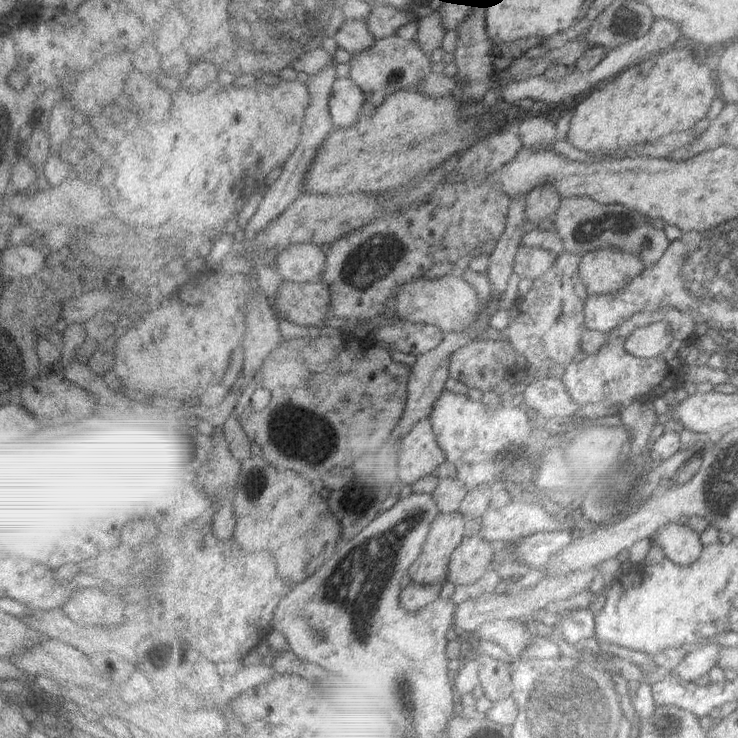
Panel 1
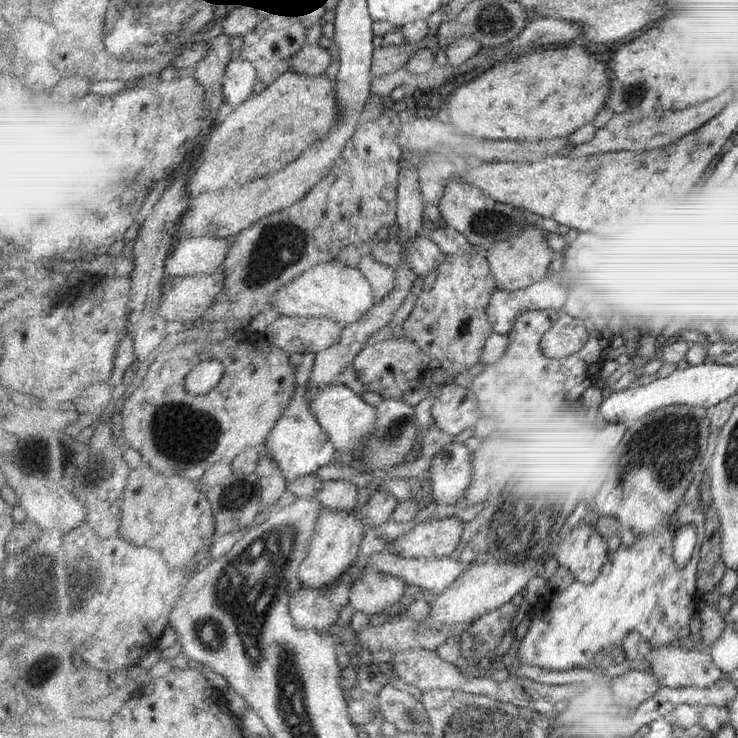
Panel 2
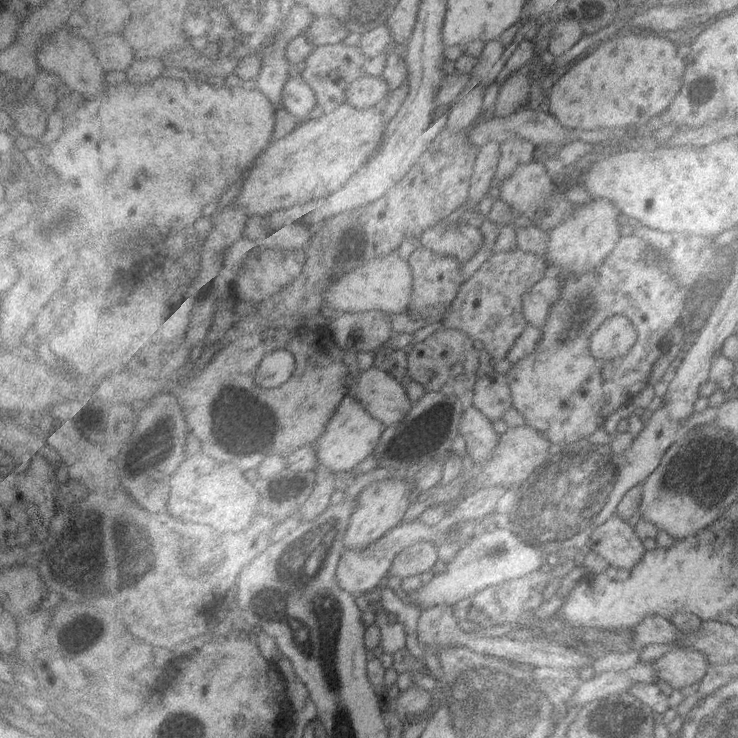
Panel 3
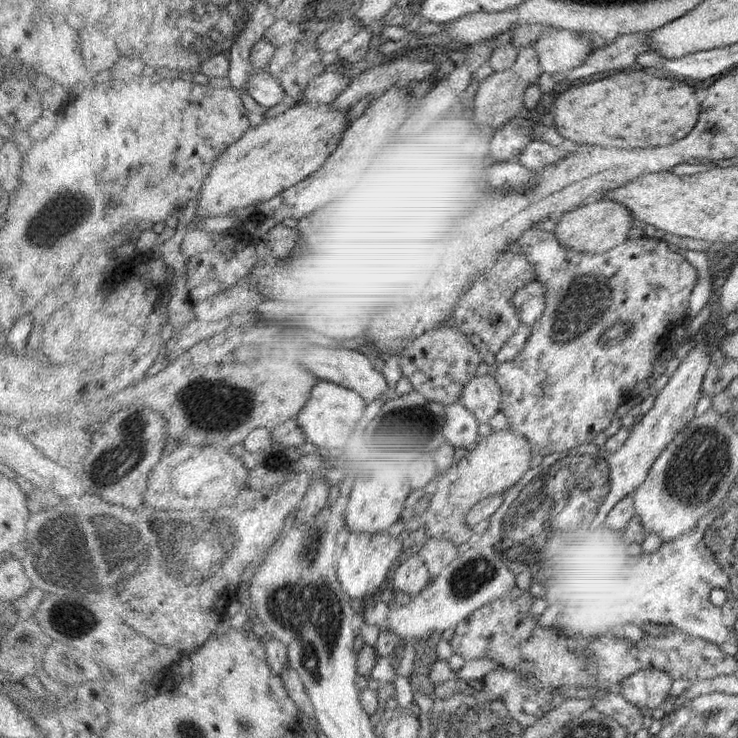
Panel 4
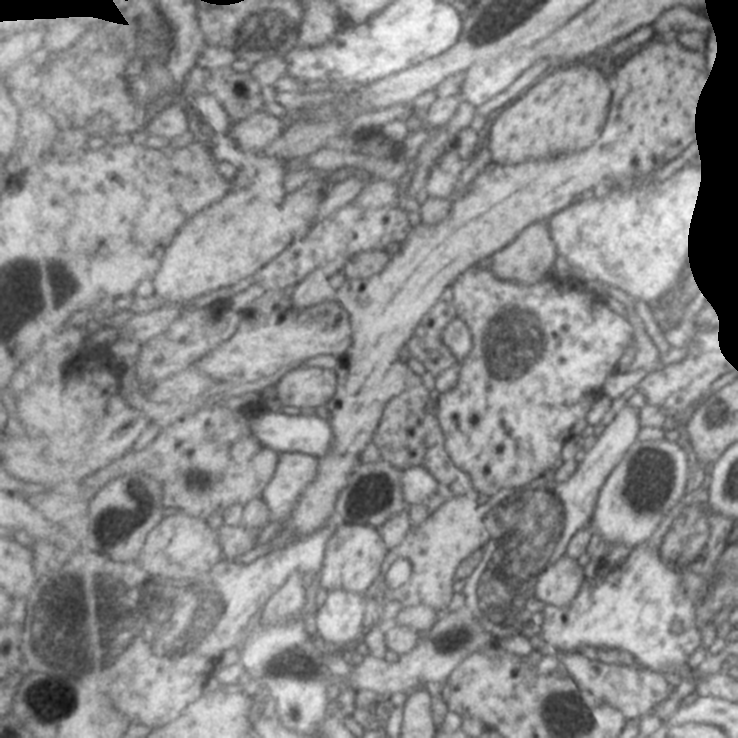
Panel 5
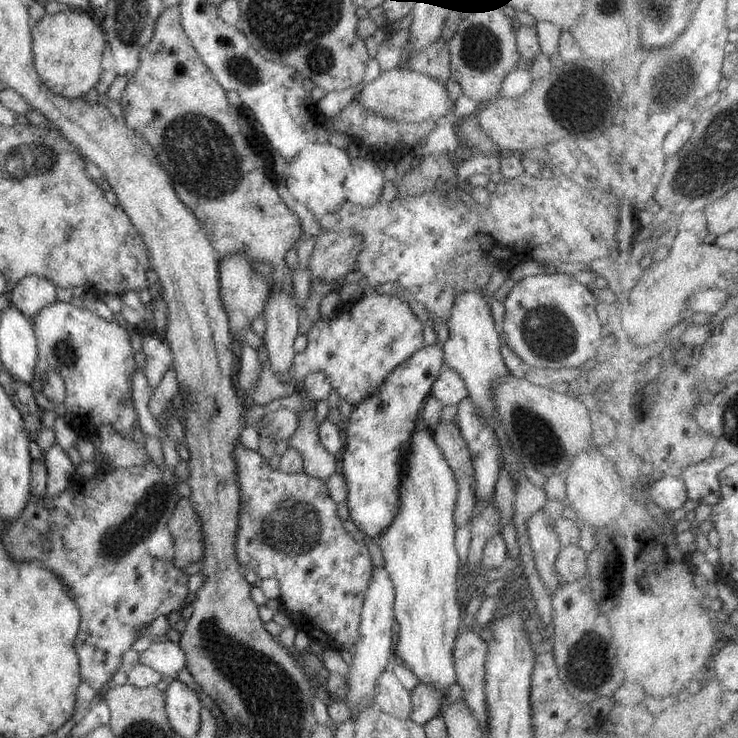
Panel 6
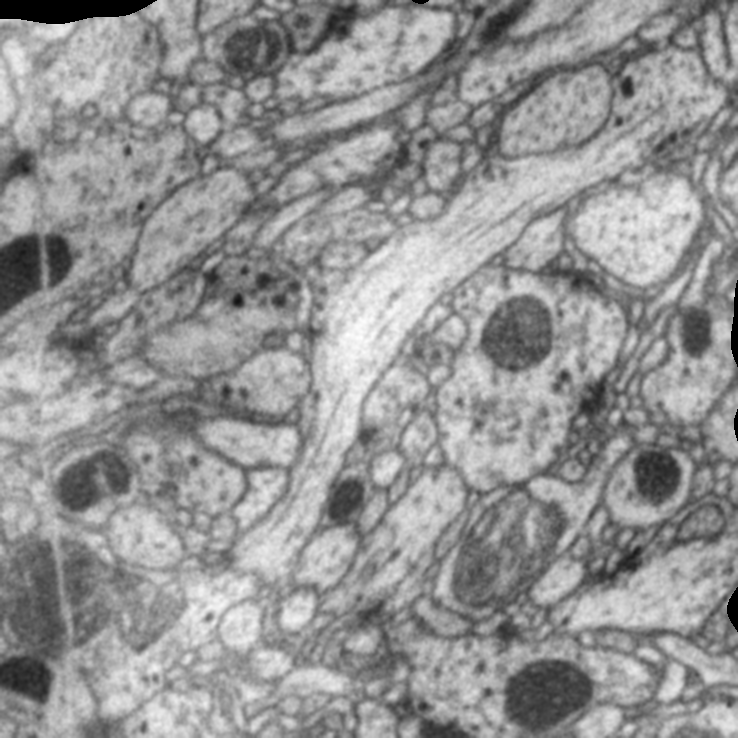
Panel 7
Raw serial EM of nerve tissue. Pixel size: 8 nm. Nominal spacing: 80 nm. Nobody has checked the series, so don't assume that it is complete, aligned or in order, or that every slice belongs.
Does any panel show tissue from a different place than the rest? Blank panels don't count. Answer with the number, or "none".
6

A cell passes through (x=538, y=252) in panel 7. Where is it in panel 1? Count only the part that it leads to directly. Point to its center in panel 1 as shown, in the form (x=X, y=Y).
(x=608, y=271)

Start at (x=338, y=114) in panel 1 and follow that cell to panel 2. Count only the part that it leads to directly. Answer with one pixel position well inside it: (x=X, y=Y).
(x=241, y=75)

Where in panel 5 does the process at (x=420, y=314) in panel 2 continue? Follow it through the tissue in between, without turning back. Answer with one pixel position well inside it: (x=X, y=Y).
(x=427, y=346)

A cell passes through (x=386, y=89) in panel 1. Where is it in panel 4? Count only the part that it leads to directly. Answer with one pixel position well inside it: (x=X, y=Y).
(x=296, y=64)

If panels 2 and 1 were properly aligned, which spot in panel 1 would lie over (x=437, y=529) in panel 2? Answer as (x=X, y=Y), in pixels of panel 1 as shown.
(x=527, y=507)

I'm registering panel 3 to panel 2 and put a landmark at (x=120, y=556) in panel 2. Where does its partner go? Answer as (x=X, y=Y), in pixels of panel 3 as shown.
(x=169, y=534)

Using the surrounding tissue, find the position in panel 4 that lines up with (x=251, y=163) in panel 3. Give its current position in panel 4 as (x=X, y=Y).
(x=224, y=157)

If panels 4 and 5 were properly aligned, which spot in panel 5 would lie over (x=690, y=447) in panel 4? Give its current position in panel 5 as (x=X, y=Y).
(x=639, y=471)

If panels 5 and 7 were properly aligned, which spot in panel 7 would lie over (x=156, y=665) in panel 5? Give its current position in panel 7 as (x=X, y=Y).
(x=124, y=651)

